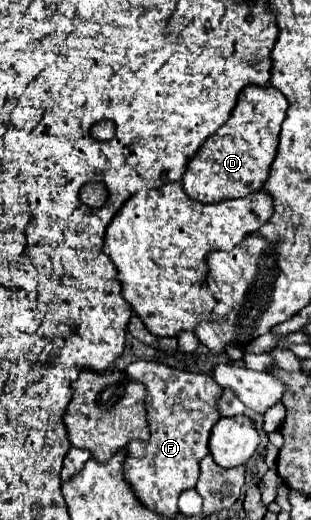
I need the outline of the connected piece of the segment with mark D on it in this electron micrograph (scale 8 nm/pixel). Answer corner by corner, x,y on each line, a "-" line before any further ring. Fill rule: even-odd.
246,86
238,96
228,122
202,144
182,178
184,192
202,204
248,196
264,186
276,158
280,126
286,118
288,100
276,88

